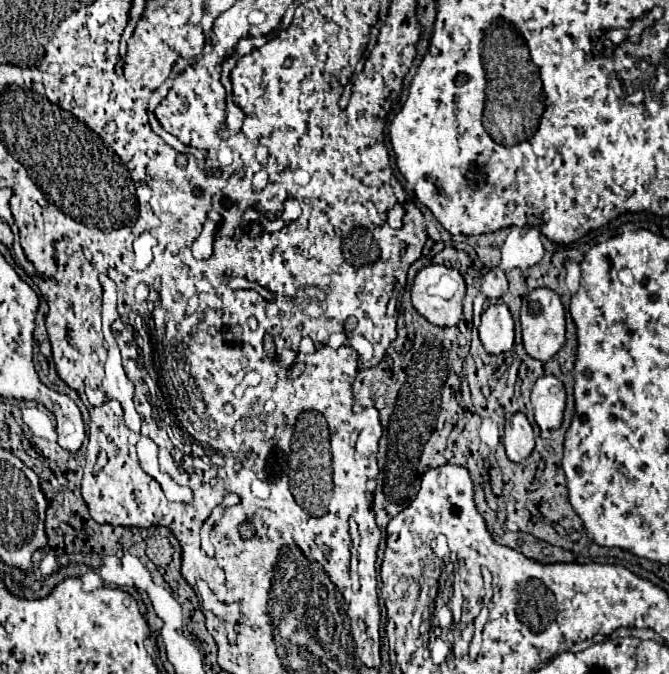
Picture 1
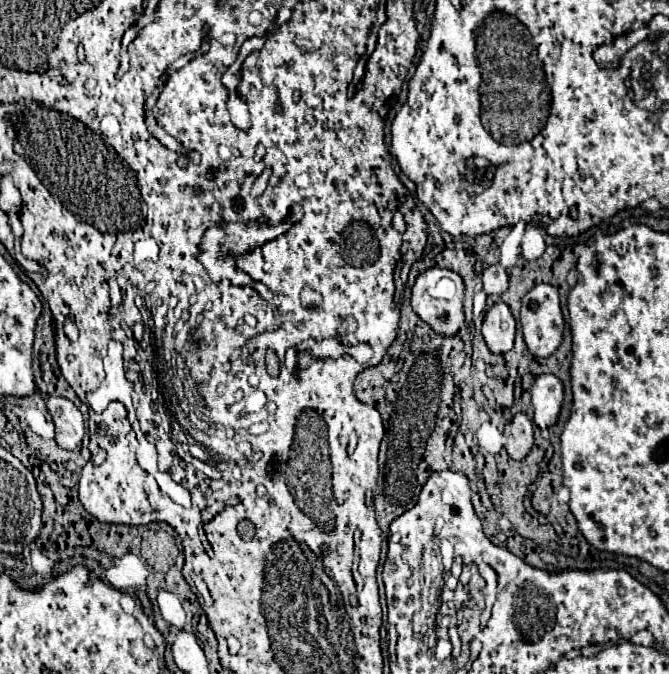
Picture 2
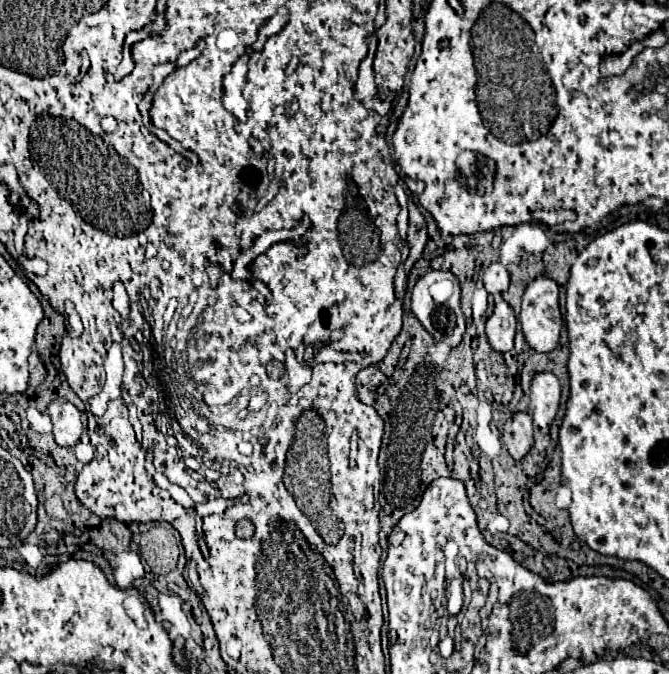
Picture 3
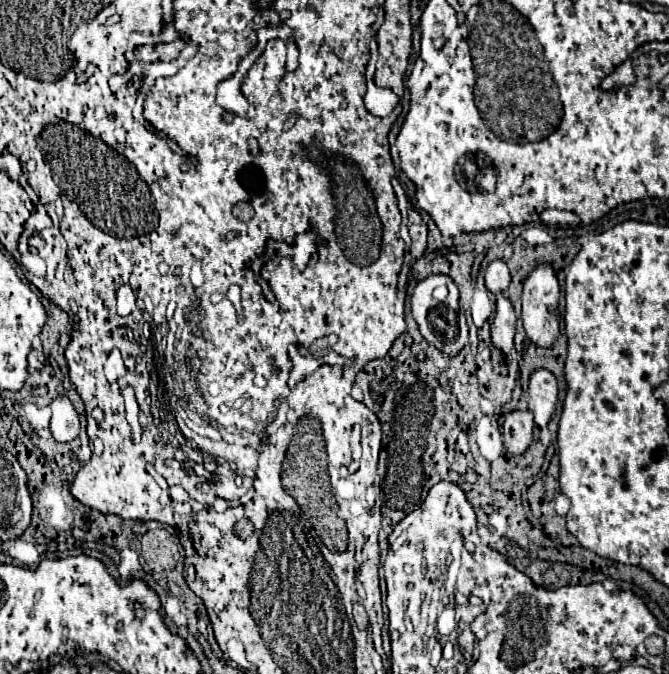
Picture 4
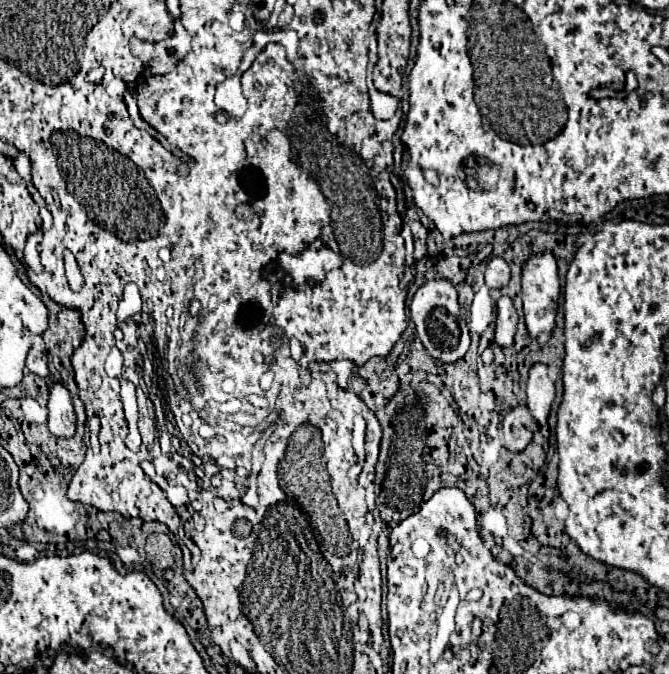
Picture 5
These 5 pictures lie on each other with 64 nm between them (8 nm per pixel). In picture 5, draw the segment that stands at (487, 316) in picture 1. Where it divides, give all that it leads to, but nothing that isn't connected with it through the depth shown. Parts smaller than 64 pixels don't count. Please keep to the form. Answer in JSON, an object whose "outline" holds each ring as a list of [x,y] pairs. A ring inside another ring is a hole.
{"outline":[[[502,296],[496,302],[496,344],[498,346],[512,346],[514,334],[518,326],[518,314],[510,296]]]}

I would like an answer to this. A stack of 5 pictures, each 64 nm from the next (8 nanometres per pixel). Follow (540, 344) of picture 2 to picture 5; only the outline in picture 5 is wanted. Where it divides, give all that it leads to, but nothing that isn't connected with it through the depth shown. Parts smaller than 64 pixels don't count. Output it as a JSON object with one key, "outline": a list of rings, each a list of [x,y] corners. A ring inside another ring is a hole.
{"outline":[[[550,250],[532,254],[522,266],[522,302],[524,302],[524,318],[530,336],[538,338],[542,332],[554,330],[558,298],[560,298],[560,280],[558,280],[556,256]]]}

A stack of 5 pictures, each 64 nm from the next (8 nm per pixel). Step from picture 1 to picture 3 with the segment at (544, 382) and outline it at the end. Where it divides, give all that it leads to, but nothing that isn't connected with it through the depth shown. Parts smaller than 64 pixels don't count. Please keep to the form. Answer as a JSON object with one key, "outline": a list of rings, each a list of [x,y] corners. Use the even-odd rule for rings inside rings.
{"outline":[[[540,372],[532,378],[530,410],[538,428],[548,428],[560,404],[560,382],[552,372]]]}

